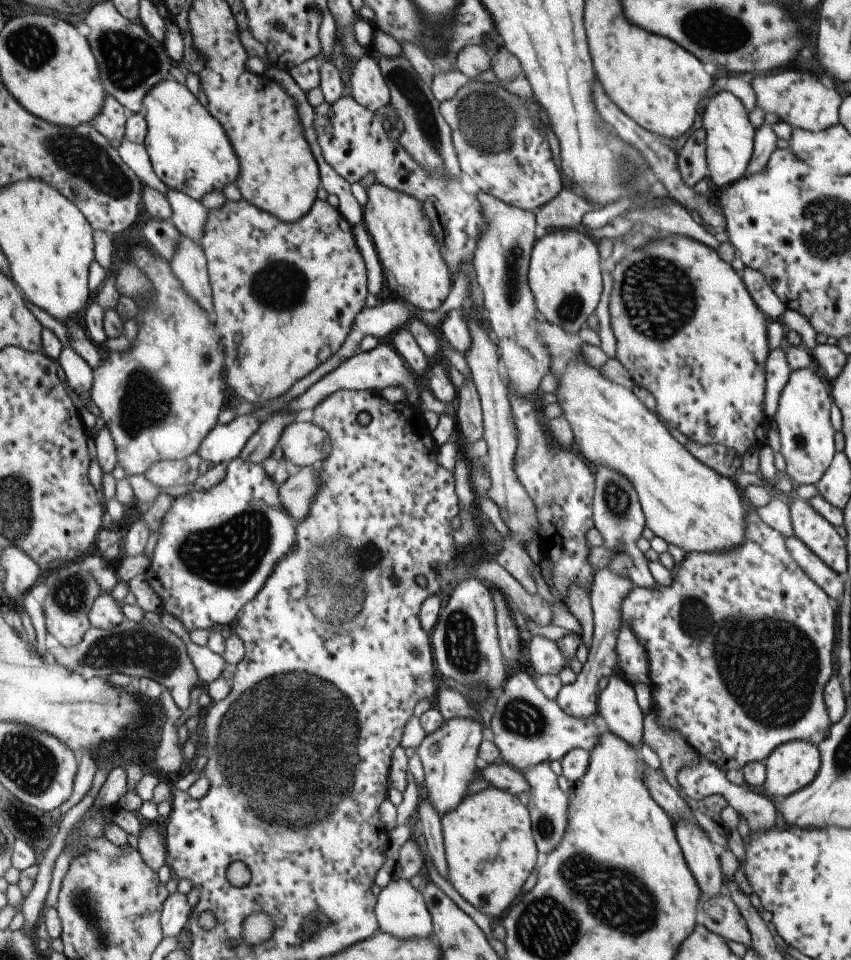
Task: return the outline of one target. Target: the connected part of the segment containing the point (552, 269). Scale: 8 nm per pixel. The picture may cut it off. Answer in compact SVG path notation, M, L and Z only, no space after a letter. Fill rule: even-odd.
M550 228L550 231L541 235L530 250L527 271L527 282L536 312L547 324L559 326L563 332L571 334L577 333L585 325L585 320L594 314L601 294L596 240L575 229Z

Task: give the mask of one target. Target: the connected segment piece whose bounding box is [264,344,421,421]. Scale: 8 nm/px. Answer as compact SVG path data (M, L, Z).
M378 344L367 352L356 352L348 359L345 359L339 366L330 370L325 376L321 377L315 384L312 384L304 390L302 394L293 398L291 402L287 402L285 408L267 414L264 420L275 416L275 414L289 414L292 419L298 420L302 417L303 420L311 420L311 412L318 402L323 398L327 398L329 394L337 390L369 390L369 392L381 392L389 386L397 386L403 390L405 394L404 402L415 406L421 412L419 406L419 388L415 382L414 374L403 362L403 359L392 349L390 345Z

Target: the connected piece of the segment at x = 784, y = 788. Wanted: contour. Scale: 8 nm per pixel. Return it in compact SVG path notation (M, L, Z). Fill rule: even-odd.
M789 741L777 746L763 762L765 792L771 796L787 796L807 786L819 772L818 745Z

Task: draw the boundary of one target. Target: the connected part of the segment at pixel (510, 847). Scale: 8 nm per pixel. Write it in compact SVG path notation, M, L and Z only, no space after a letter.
M488 785L475 794L465 796L453 810L440 817L447 879L459 896L481 914L488 918L503 916L519 898L523 882L535 867L537 846L531 834L527 807L520 797Z

